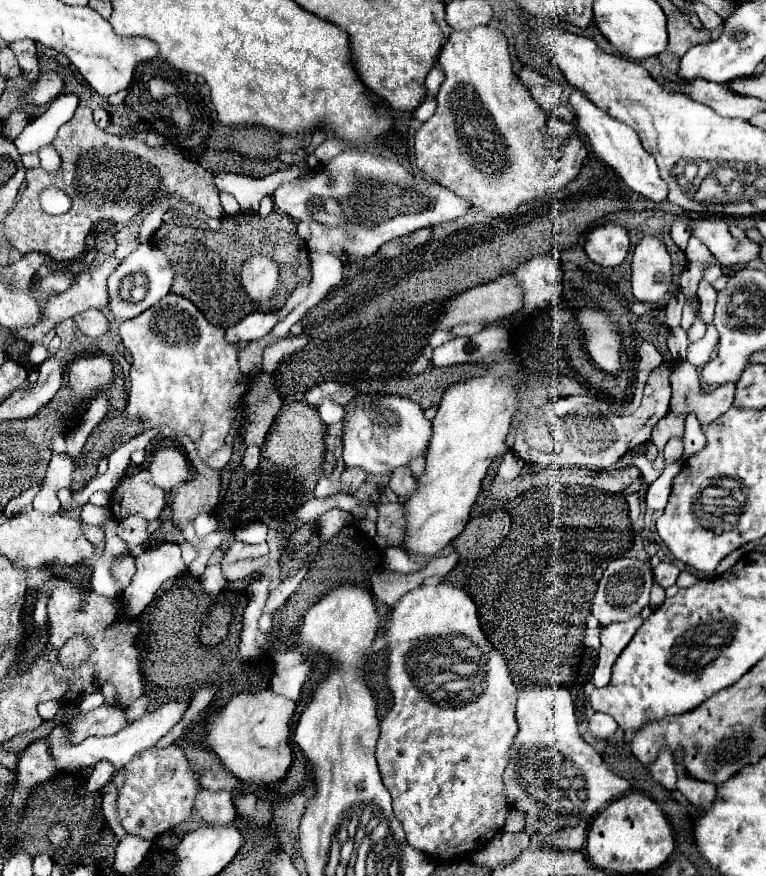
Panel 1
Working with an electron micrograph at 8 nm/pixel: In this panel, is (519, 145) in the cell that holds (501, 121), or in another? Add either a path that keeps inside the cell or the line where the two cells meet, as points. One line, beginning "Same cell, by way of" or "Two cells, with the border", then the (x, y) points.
Same cell, by way of (510, 133)

